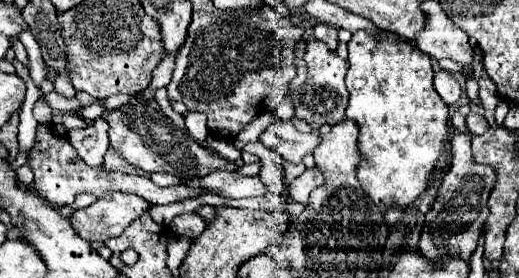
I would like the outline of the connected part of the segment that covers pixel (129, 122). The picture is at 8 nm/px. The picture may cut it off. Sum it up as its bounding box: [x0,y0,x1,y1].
[107,103,237,183]

